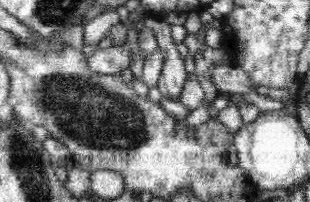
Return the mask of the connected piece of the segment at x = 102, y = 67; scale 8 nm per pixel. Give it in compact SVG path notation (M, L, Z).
M128 45L98 48L87 57L89 68L99 74L120 74L124 69L129 68L130 61L132 54Z

